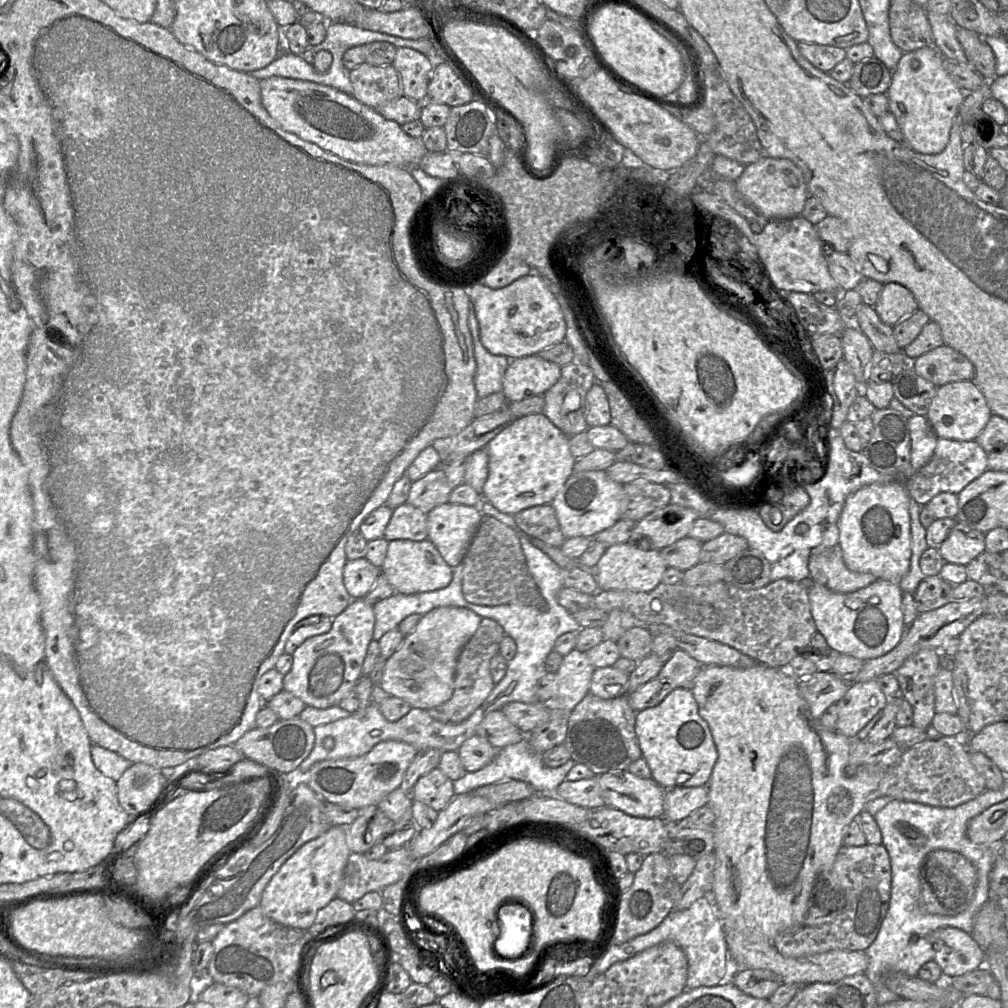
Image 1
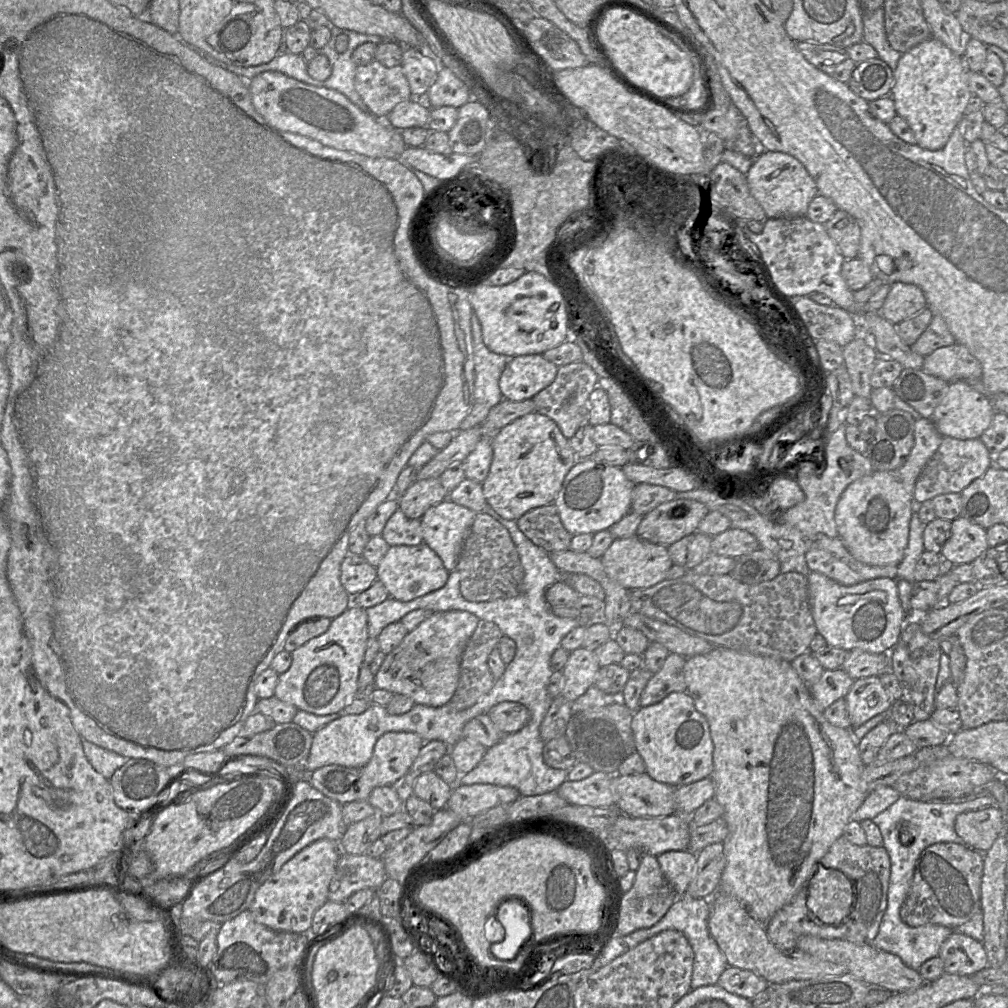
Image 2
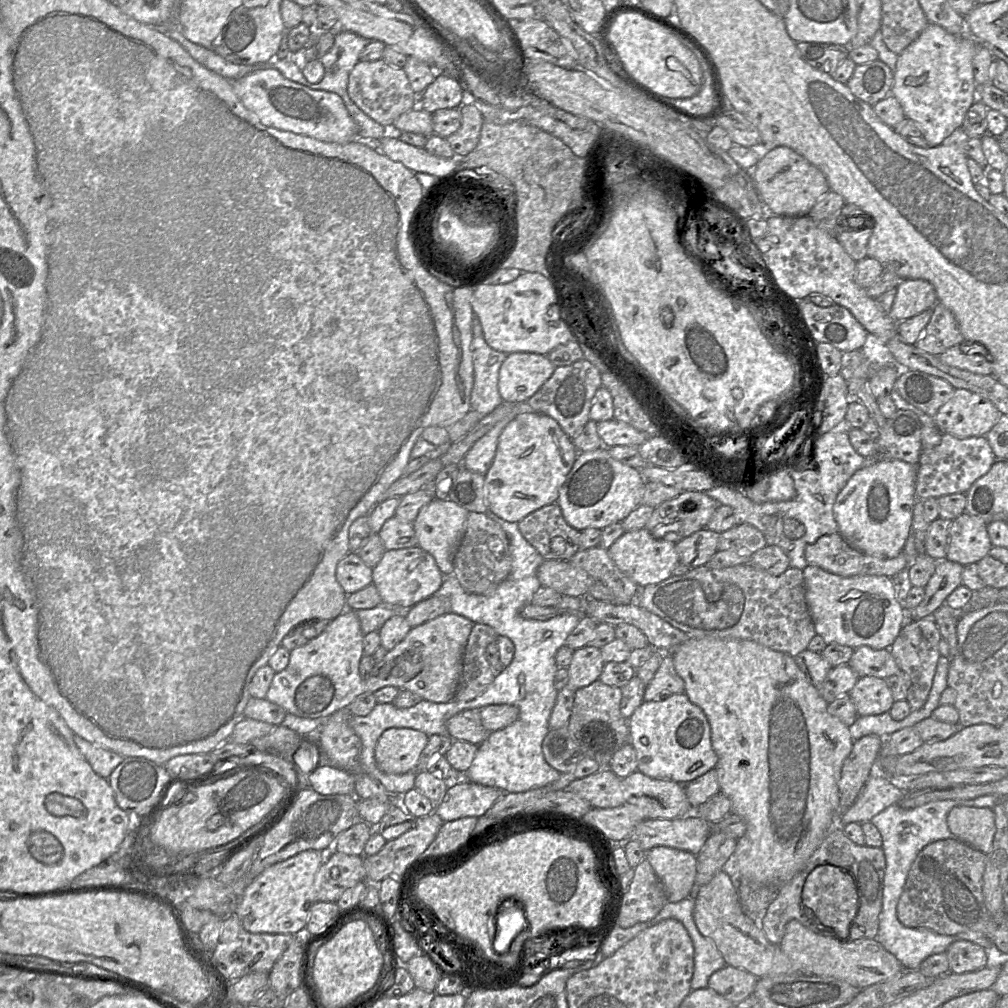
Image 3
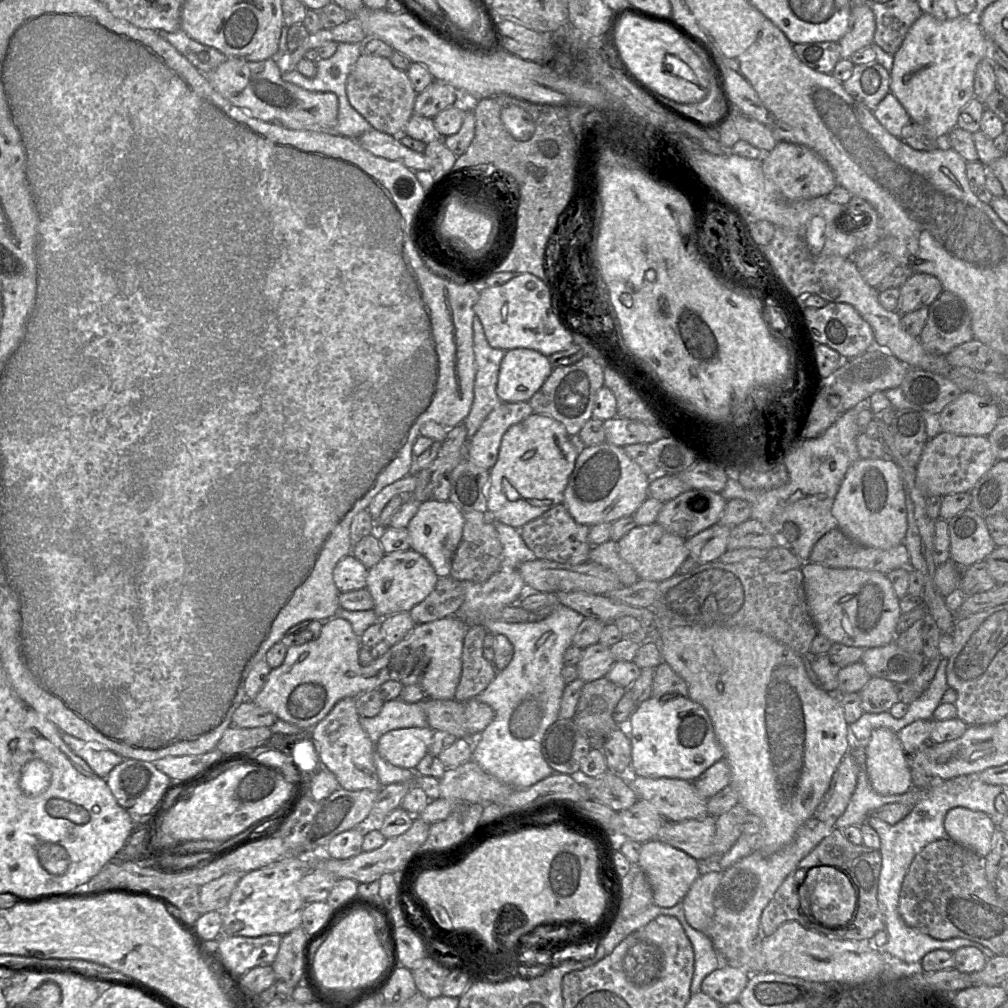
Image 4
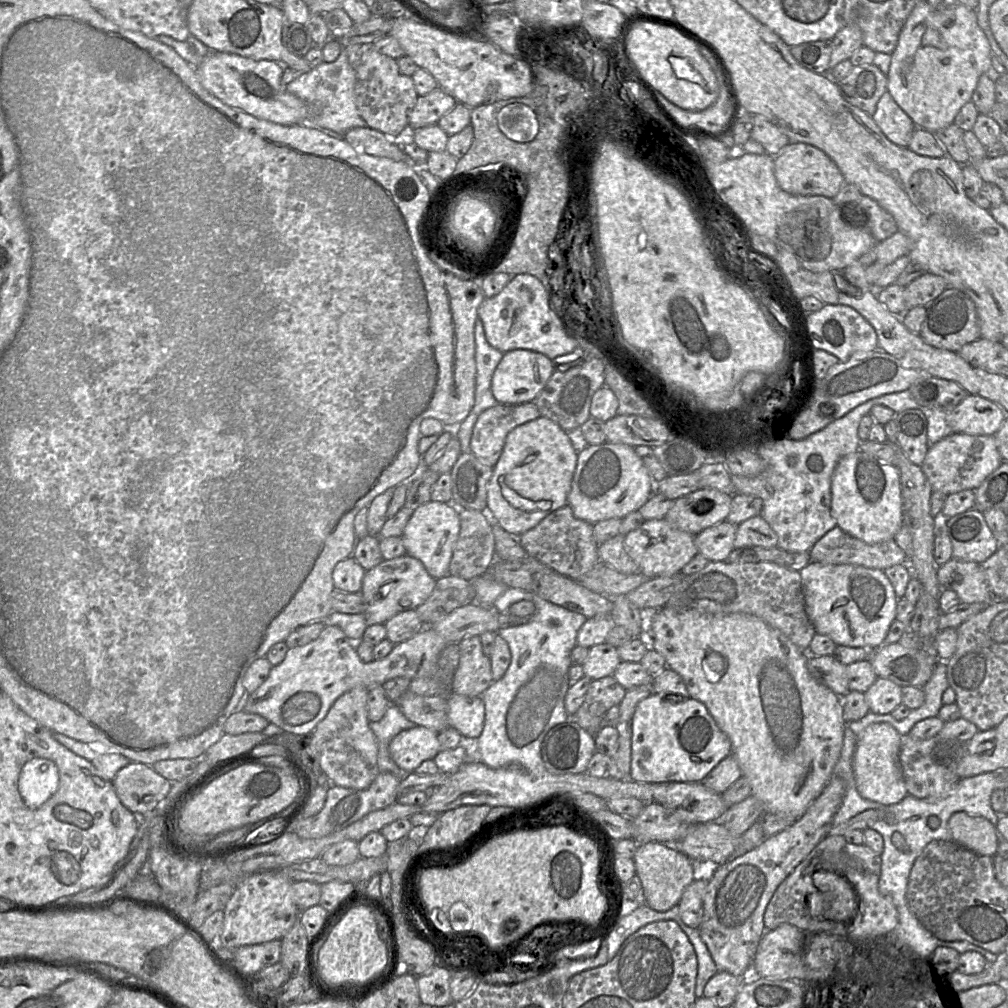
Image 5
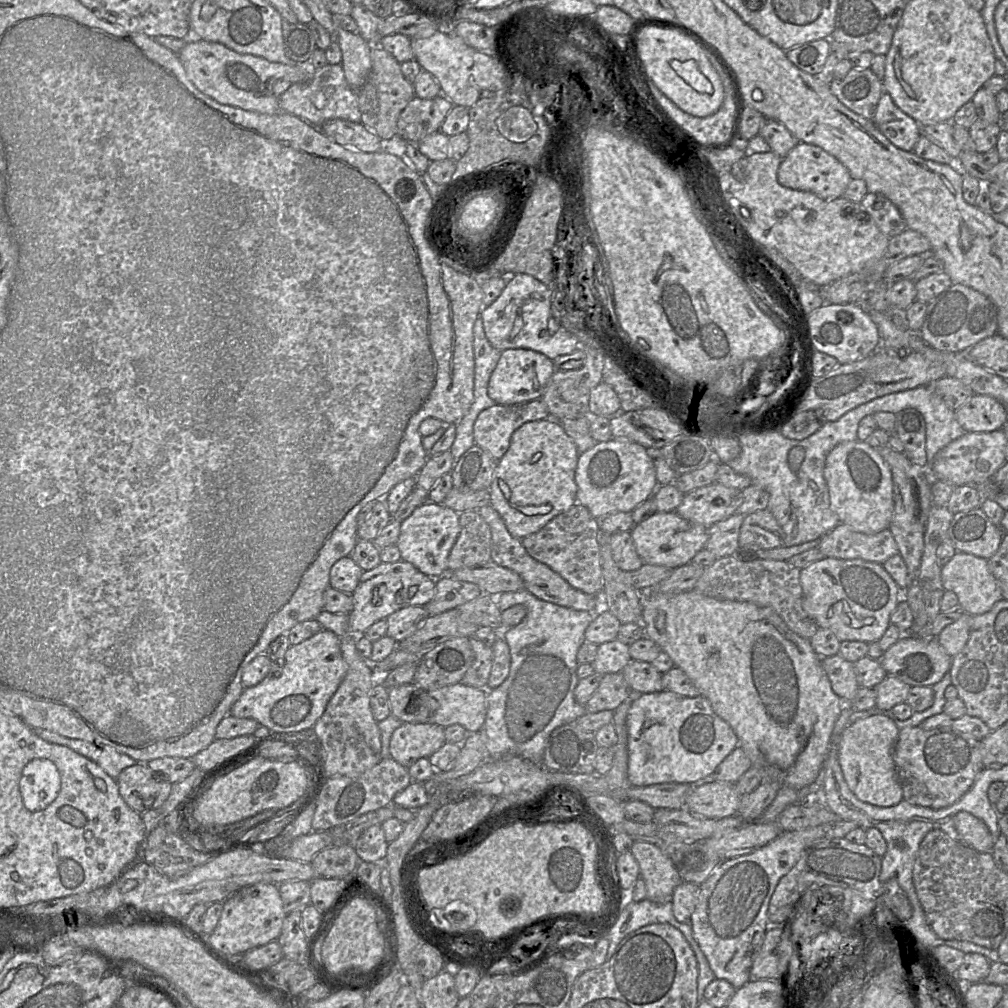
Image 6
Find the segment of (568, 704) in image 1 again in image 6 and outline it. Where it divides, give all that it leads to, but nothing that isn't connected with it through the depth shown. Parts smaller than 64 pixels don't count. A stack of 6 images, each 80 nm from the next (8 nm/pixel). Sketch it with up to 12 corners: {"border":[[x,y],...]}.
{"border":[[629,645],[598,646],[595,673],[619,673],[631,661]]}

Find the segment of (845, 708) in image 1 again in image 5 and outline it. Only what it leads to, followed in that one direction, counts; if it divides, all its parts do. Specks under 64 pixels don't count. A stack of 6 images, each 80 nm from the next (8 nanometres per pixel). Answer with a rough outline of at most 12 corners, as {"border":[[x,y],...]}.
{"border":[[878,677],[864,696],[870,712],[891,714],[902,687]]}

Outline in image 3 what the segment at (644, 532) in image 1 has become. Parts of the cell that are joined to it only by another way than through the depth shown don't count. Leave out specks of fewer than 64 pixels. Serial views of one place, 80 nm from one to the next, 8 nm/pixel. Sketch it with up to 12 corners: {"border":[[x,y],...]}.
{"border":[[685,491],[654,508],[645,528],[678,543],[706,528],[718,506]]}

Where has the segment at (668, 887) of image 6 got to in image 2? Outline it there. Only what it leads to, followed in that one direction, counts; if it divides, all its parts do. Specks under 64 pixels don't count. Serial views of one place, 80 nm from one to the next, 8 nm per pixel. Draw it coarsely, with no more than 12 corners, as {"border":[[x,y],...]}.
{"border":[[668,851],[657,856],[664,877],[684,896],[696,855]]}

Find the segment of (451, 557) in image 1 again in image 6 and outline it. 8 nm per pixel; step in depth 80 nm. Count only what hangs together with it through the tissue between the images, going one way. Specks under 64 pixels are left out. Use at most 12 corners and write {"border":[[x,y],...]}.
{"border":[[425,501],[400,523],[401,560],[449,573],[459,513]]}

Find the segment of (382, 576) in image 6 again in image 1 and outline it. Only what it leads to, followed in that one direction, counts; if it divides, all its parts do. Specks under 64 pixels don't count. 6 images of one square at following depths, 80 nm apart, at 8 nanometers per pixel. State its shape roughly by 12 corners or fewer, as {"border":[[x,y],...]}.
{"border":[[428,539],[389,541],[395,593],[443,589],[453,569]]}

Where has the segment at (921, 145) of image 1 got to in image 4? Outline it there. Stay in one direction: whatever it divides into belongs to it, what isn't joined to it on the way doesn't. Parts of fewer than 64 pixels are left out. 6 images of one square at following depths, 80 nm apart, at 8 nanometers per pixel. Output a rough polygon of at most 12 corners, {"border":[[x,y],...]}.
{"border":[[922,13],[889,90],[945,141],[991,44],[975,17]]}

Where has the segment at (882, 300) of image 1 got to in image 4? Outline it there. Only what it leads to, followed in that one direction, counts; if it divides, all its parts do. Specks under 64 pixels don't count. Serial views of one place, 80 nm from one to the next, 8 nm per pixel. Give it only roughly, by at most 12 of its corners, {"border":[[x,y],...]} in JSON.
{"border":[[915,273],[900,287],[897,312],[929,307],[941,282]]}

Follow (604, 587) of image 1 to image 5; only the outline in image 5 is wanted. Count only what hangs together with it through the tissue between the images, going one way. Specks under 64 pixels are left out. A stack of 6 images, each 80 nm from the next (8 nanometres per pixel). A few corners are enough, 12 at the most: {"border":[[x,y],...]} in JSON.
{"border":[[666,519],[624,536],[648,579],[678,575],[698,554],[694,537]]}

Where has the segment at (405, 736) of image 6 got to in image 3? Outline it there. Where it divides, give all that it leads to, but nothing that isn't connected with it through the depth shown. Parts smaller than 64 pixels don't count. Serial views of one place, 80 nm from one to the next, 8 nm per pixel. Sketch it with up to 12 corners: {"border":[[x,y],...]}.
{"border":[[389,728],[375,746],[387,774],[414,771],[429,736]]}

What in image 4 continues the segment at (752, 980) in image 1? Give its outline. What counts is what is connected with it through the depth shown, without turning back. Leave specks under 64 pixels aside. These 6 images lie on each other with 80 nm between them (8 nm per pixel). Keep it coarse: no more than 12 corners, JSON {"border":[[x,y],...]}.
{"border":[[727,964],[700,991],[720,1005],[738,1000],[750,975]]}

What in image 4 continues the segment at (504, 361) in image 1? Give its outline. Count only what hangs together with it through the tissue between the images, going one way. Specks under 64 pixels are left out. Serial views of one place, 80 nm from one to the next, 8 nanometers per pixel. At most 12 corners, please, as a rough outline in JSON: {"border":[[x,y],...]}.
{"border":[[476,314],[472,327],[476,376],[463,422],[467,441],[502,402],[496,393],[506,352],[488,343]]}

